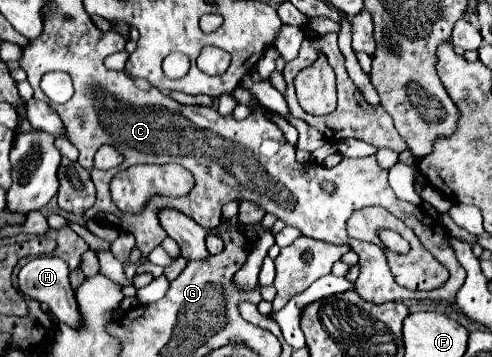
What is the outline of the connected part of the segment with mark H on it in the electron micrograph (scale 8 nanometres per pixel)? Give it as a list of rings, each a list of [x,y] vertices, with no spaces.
[[[42,255],[42,257],[36,257],[32,261],[28,261],[20,273],[18,273],[18,289],[24,293],[24,295],[30,295],[34,297],[36,301],[44,301],[52,311],[54,315],[60,319],[60,323],[68,323],[70,327],[78,327],[80,325],[80,313],[78,313],[78,303],[74,299],[74,291],[70,287],[70,281],[68,281],[68,263],[60,257],[54,257],[54,255]]]

